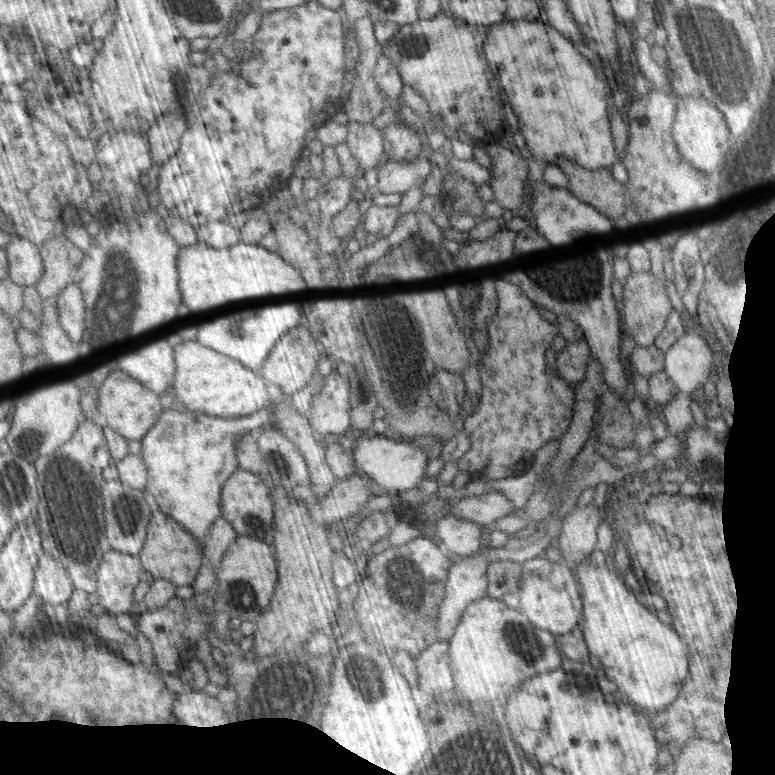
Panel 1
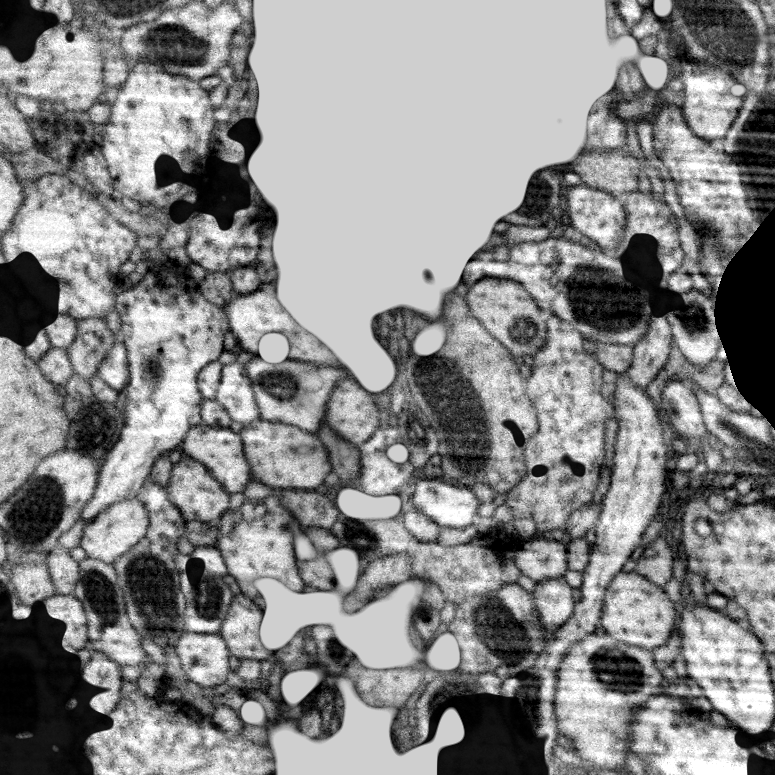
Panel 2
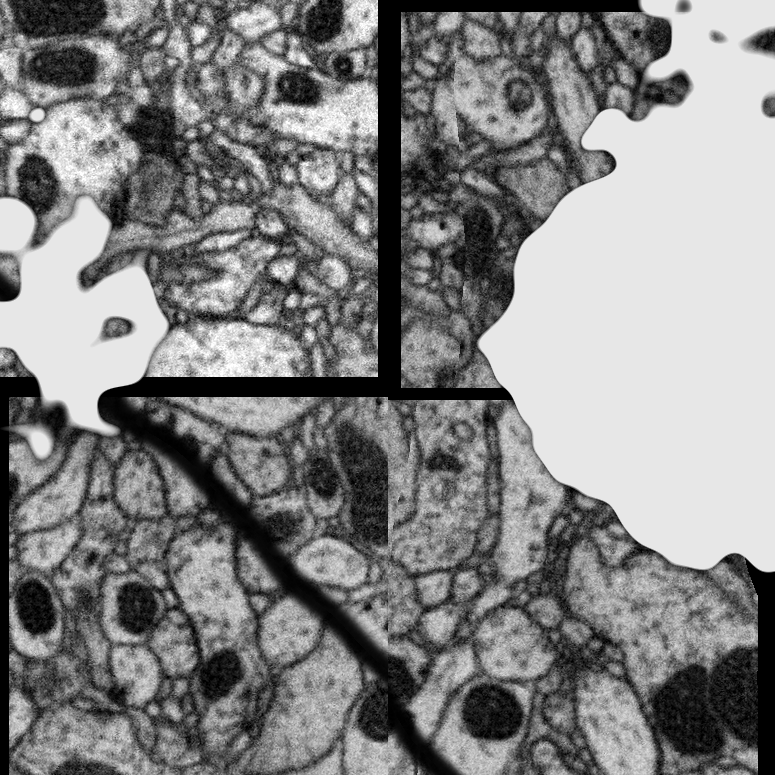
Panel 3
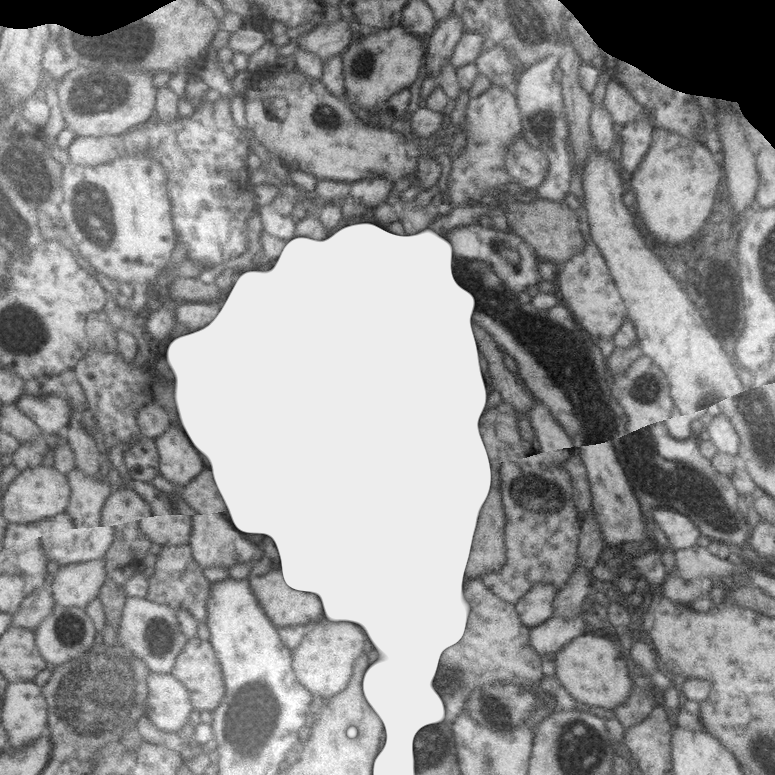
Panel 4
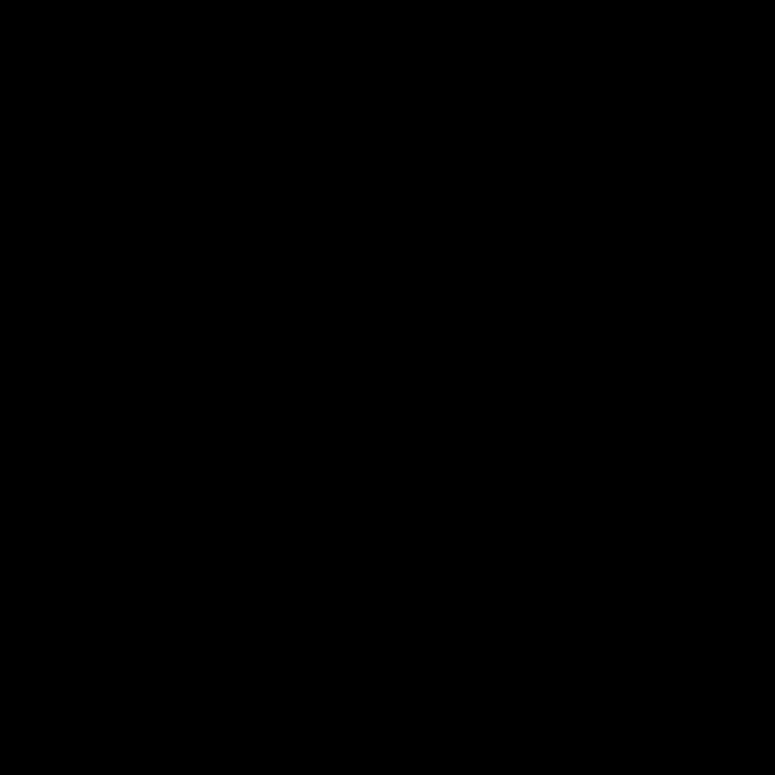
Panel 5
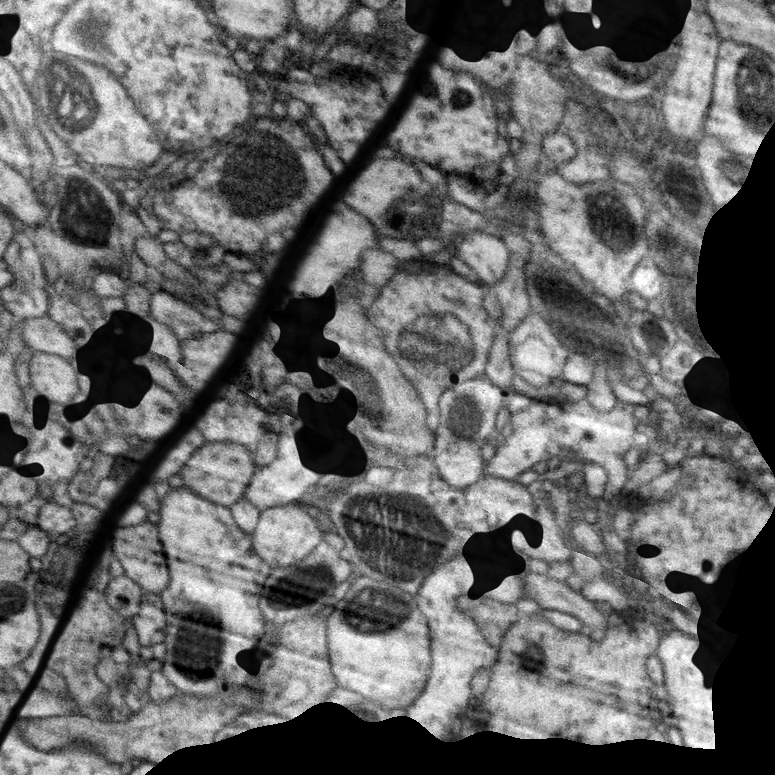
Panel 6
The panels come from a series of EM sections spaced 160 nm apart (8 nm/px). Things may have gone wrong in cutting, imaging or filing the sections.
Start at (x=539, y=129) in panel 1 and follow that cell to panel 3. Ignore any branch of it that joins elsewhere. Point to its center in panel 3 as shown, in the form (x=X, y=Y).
(x=487, y=94)

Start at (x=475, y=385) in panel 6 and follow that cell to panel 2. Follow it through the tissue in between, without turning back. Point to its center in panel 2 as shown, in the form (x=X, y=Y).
(x=541, y=559)

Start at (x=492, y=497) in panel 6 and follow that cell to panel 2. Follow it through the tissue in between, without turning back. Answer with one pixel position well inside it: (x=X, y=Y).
(x=634, y=611)

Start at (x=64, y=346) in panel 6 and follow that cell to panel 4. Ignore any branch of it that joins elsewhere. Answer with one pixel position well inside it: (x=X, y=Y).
(x=26, y=430)

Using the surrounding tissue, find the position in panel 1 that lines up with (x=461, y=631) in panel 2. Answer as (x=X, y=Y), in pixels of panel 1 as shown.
(x=376, y=589)

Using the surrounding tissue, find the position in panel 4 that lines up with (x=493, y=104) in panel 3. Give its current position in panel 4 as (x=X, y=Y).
(x=510, y=155)

